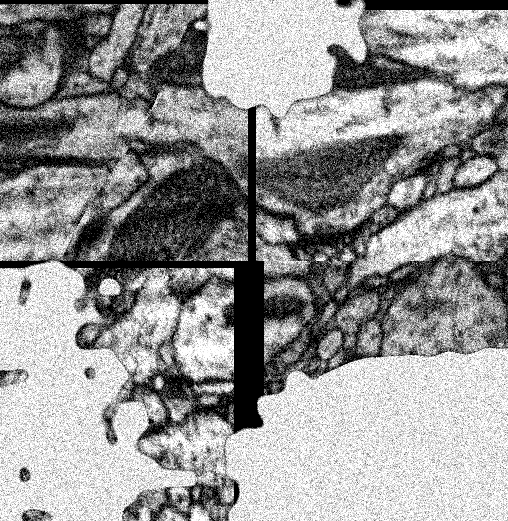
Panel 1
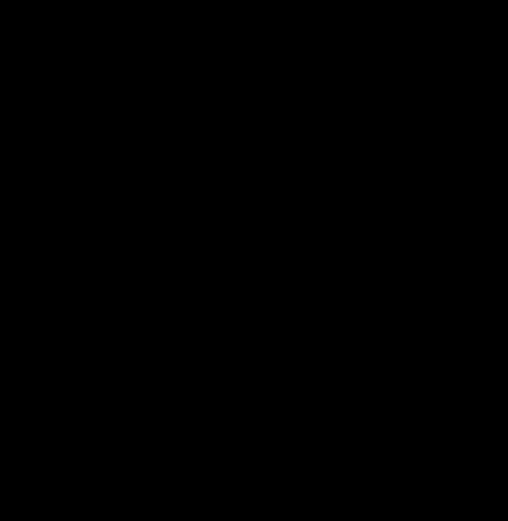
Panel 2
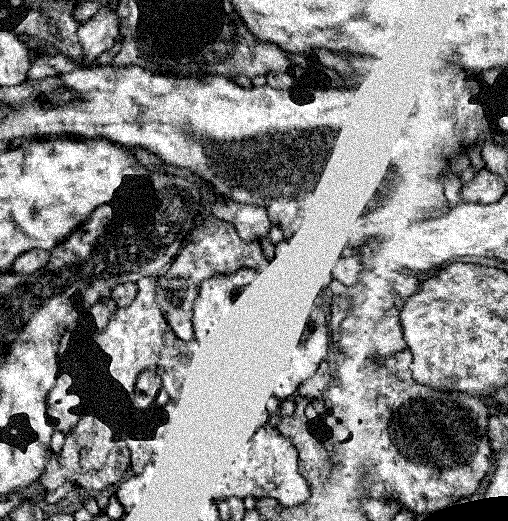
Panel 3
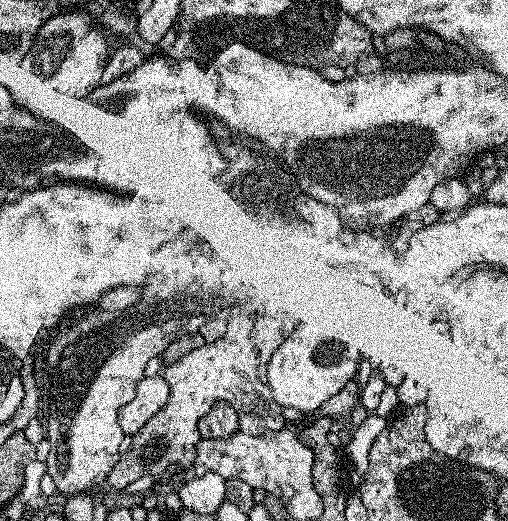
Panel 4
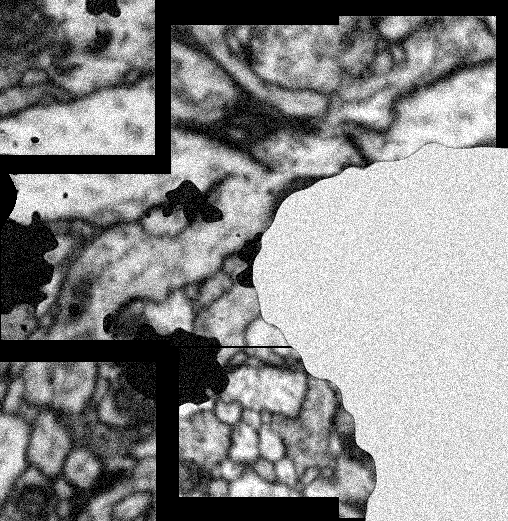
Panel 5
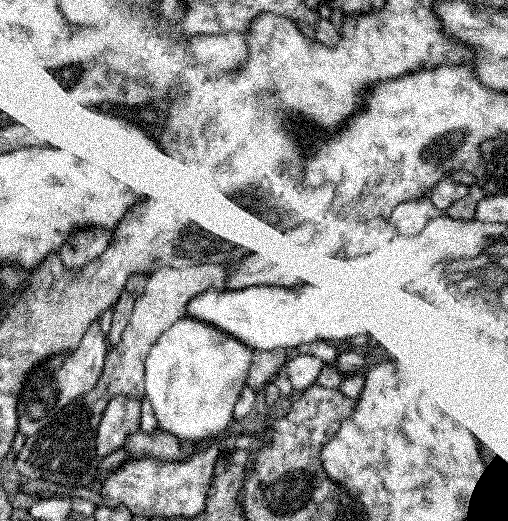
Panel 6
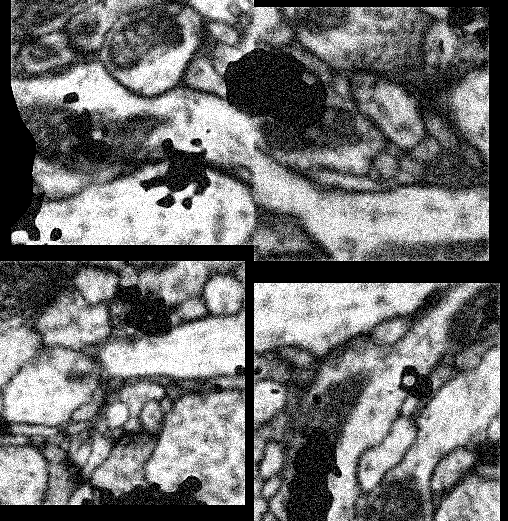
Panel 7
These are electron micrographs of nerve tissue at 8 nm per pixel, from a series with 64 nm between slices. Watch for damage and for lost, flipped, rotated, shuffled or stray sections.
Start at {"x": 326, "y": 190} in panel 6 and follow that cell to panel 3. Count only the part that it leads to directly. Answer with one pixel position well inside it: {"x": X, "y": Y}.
{"x": 251, "y": 222}

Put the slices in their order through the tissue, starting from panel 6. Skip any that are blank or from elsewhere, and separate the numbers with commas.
6, 5, 7, 1, 4, 3

